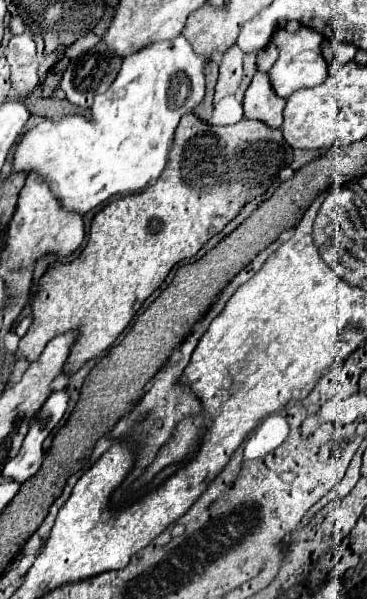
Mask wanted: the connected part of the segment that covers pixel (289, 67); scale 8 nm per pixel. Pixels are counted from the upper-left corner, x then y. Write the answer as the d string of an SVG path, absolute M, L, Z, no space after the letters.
M301 26L297 32L287 32L287 30L277 30L273 36L273 44L279 48L279 58L269 70L269 78L273 84L273 90L281 98L289 98L293 92L301 88L311 88L321 84L327 78L327 62L321 54L321 40L323 36L307 26Z

